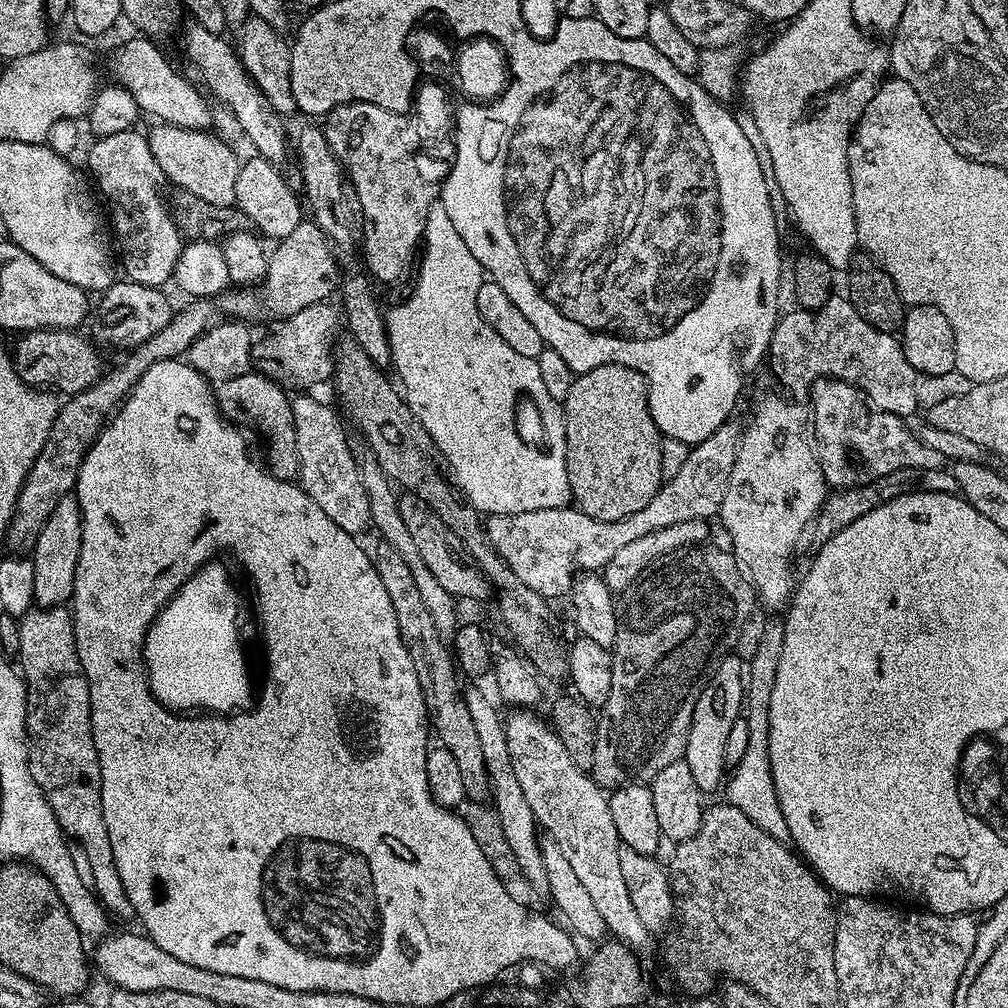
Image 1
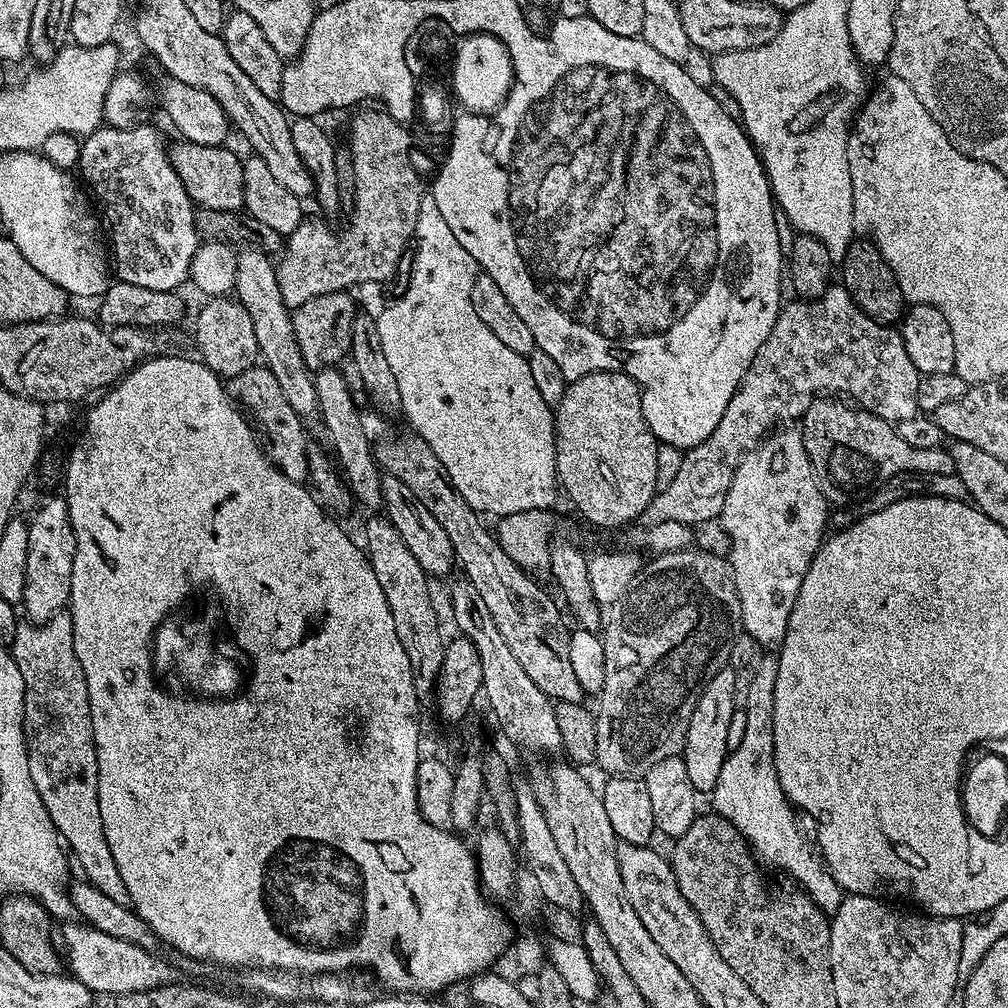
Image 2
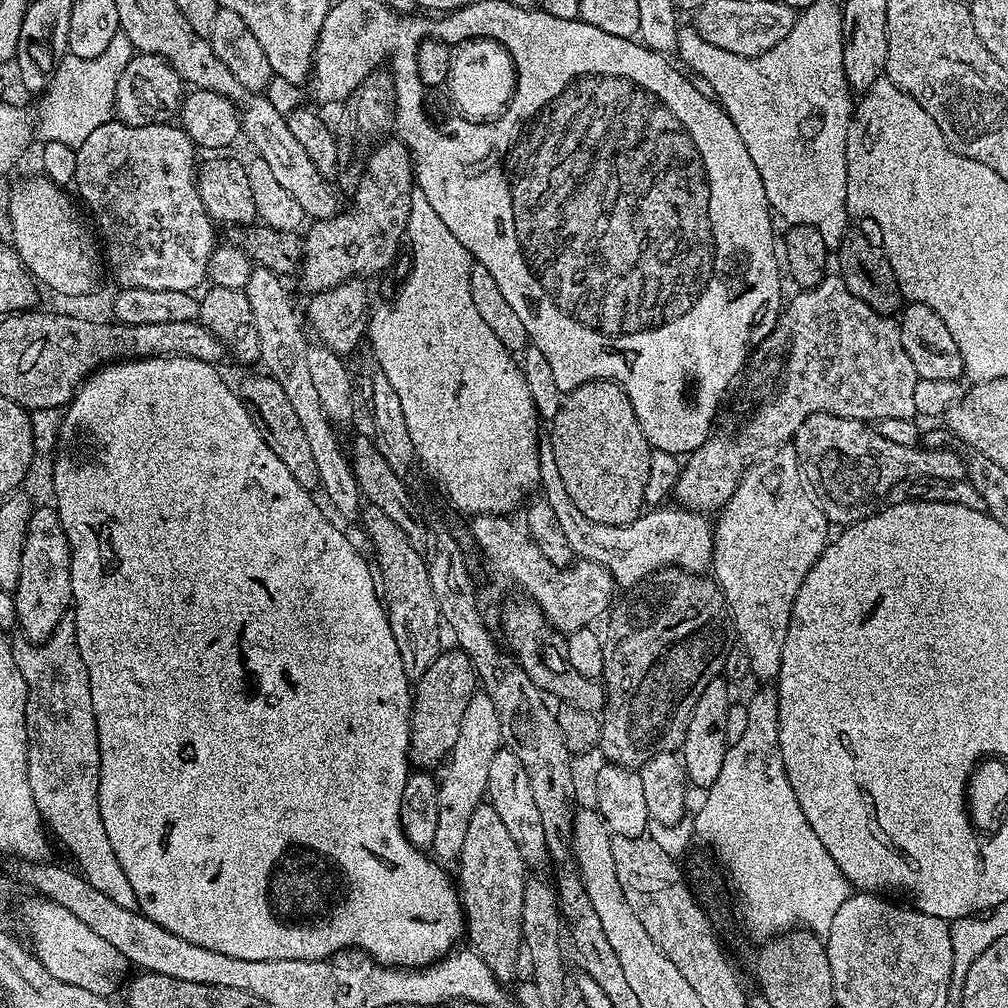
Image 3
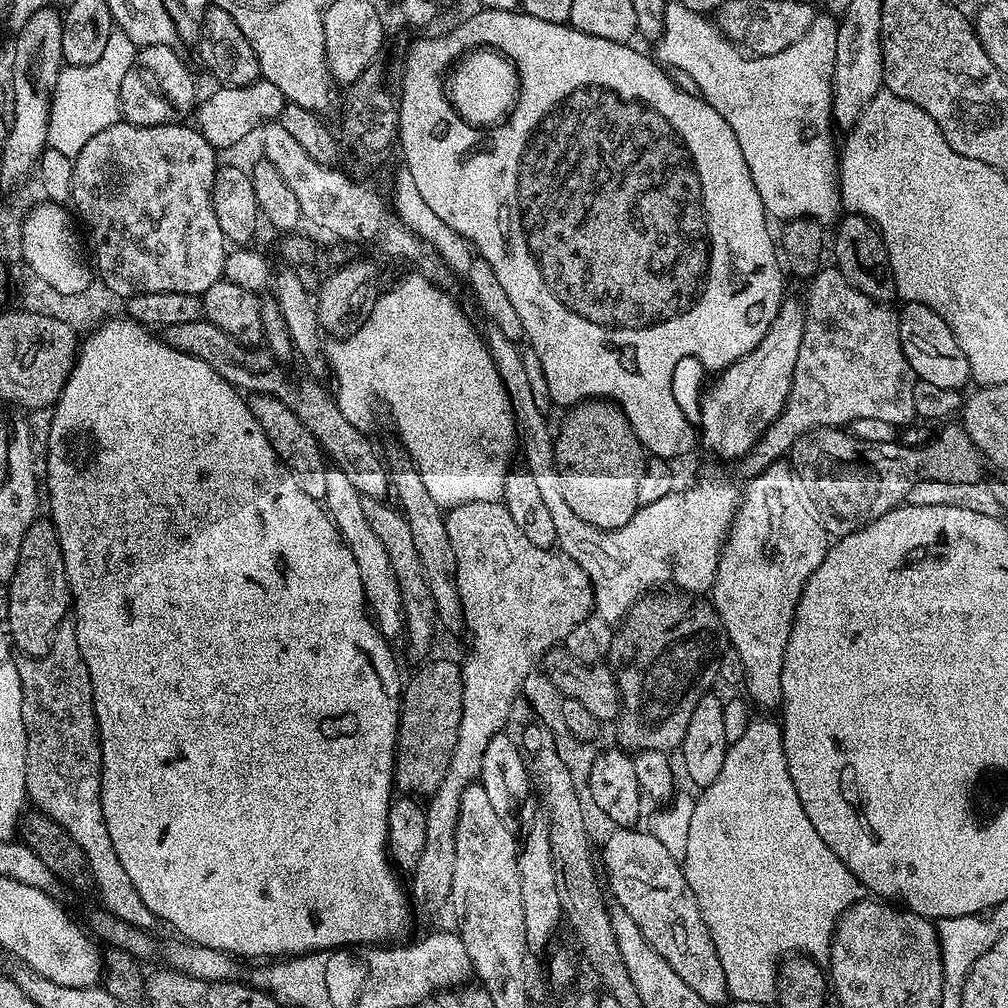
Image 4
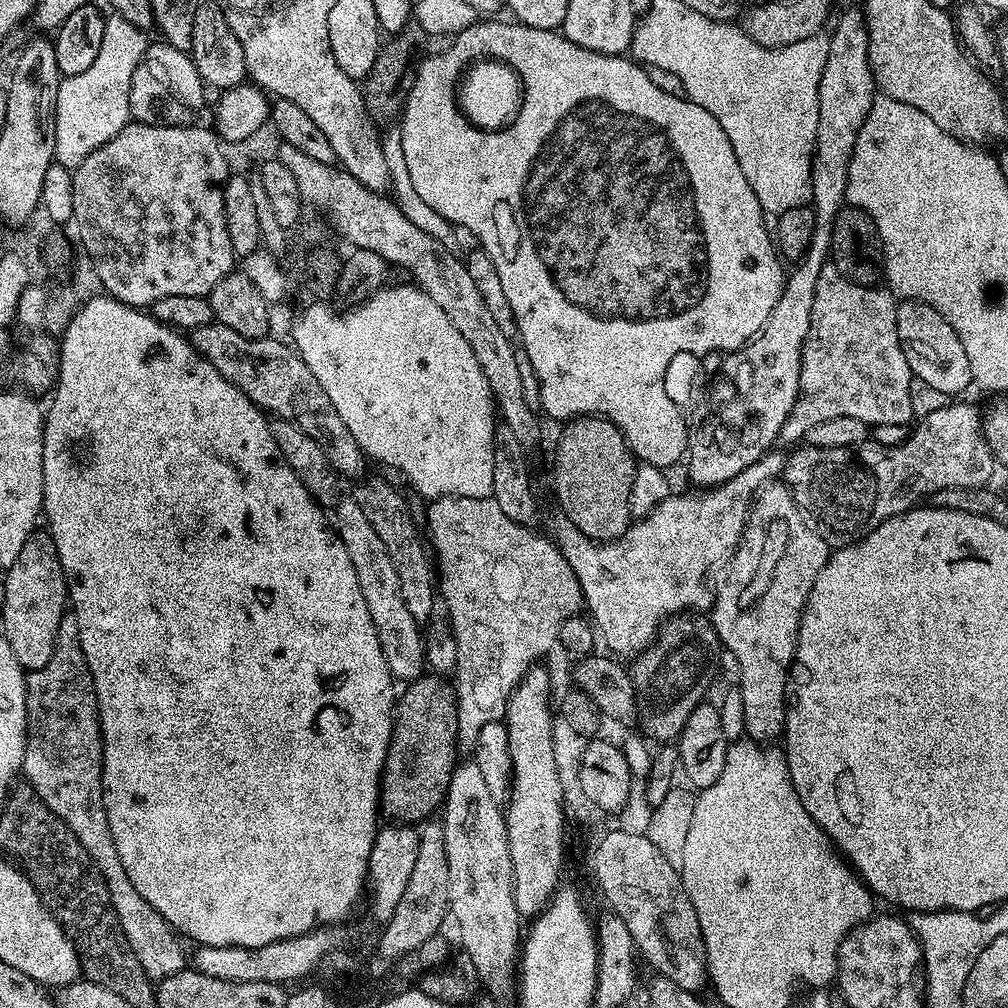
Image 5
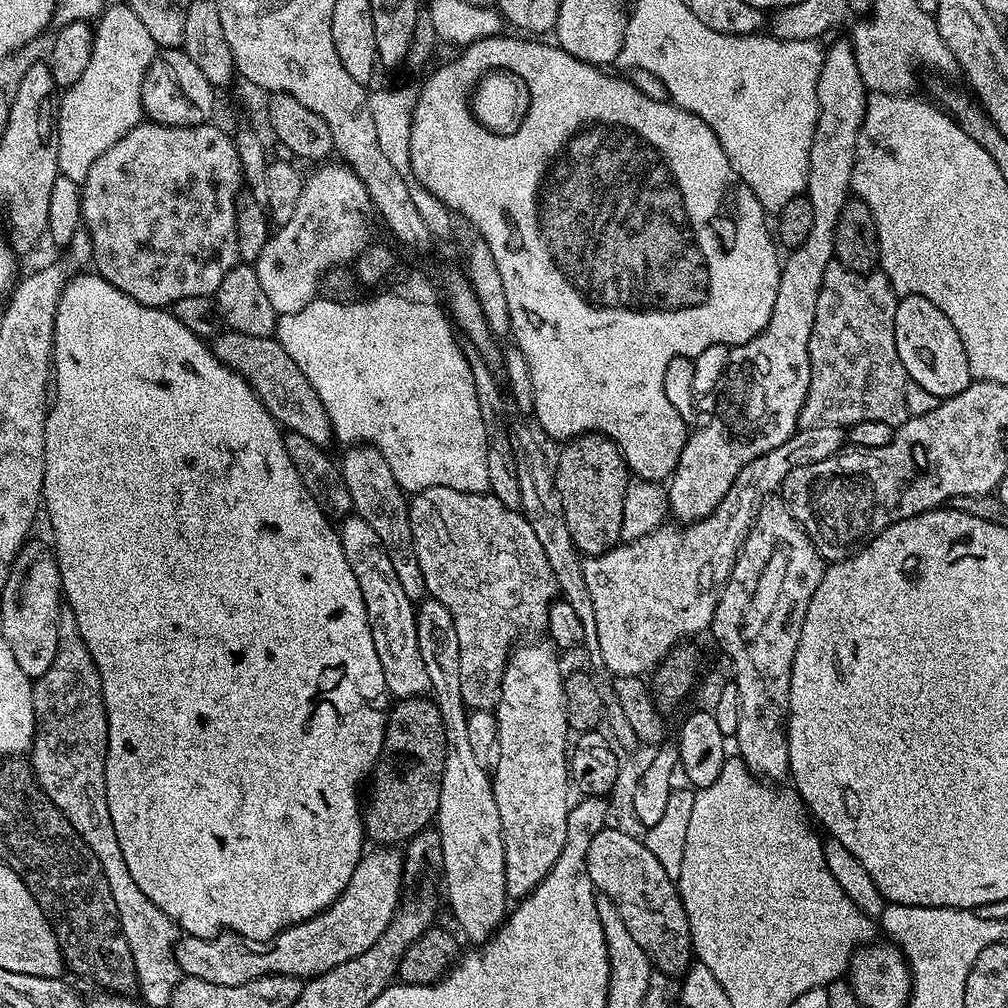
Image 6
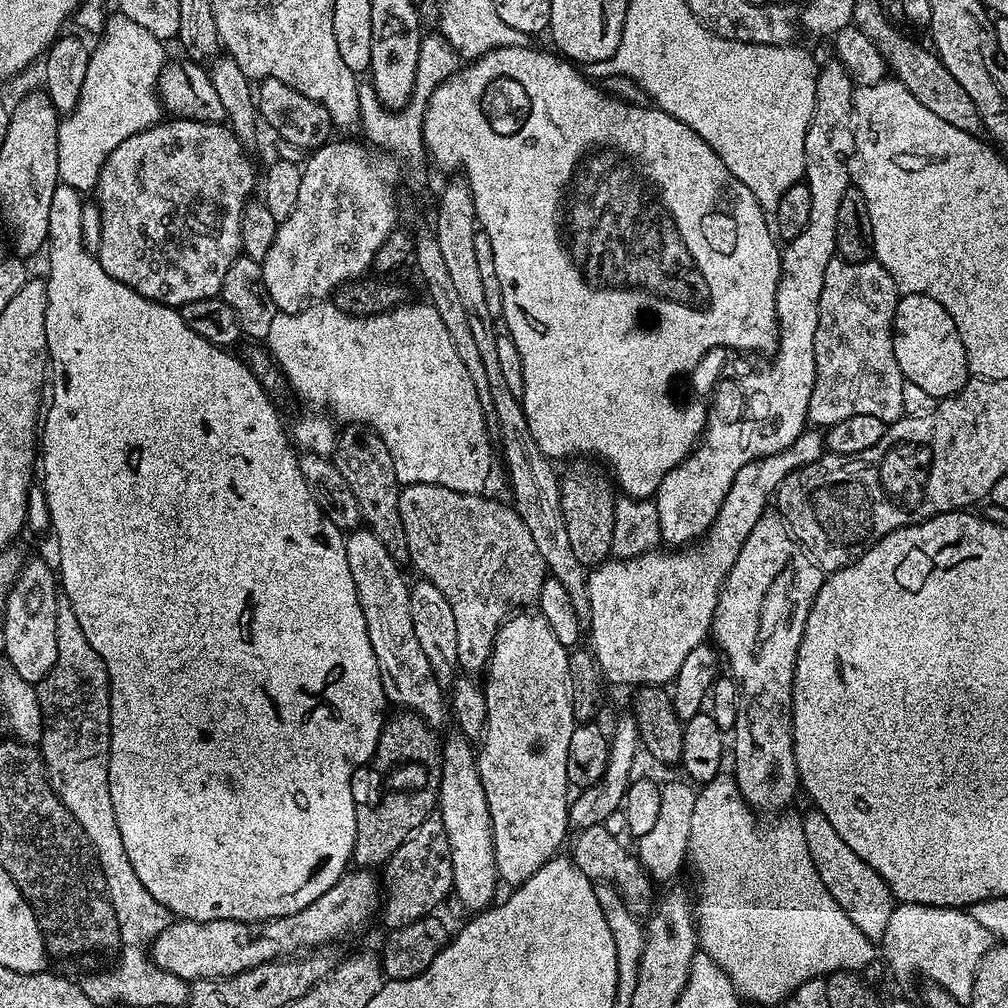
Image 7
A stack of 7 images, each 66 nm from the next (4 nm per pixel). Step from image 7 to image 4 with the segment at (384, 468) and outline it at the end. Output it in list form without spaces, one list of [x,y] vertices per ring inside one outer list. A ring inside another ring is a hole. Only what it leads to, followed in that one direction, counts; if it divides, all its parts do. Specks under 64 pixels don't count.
[[[365,496],[362,502],[362,510],[366,514],[366,519],[370,521],[370,527],[374,534],[378,534],[378,539],[382,546],[386,546],[386,558],[390,558],[394,574],[398,578],[398,590],[402,596],[402,610],[404,611],[404,636],[408,640],[408,652],[414,659],[423,661],[428,651],[432,648],[432,639],[436,636],[438,629],[438,617],[436,615],[436,600],[430,594],[430,586],[426,586],[426,574],[422,570],[422,558],[418,558],[418,550],[414,546],[414,534],[410,534],[410,526],[406,522],[404,513],[400,511],[395,503],[387,499],[376,500],[373,496]]]

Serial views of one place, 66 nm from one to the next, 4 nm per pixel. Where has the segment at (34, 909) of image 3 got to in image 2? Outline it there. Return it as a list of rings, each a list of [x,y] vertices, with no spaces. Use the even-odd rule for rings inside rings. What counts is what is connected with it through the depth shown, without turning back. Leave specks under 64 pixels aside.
[[[68,922],[63,928],[62,952],[66,957],[67,971],[93,994],[105,992],[109,998],[115,998],[134,994],[138,990],[152,990],[158,986],[181,983],[182,972],[180,976],[179,970],[170,961],[155,956],[155,951],[122,942],[122,938],[110,938],[110,934],[102,934],[102,930],[84,922]]]

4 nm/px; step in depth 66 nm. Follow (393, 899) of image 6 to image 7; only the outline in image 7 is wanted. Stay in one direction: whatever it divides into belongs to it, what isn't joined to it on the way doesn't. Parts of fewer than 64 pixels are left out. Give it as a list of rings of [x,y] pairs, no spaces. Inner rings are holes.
[[[349,870],[345,872],[343,878],[334,886],[330,886],[330,890],[326,890],[326,894],[322,894],[322,898],[318,898],[310,906],[306,906],[306,910],[298,910],[298,914],[290,914],[282,918],[274,918],[273,920],[262,920],[247,924],[246,922],[238,922],[237,920],[215,920],[214,922],[194,922],[193,920],[177,919],[170,926],[166,926],[166,930],[162,930],[162,934],[158,934],[158,938],[154,938],[150,945],[150,958],[162,970],[166,970],[170,974],[174,974],[178,978],[187,980],[225,980],[228,976],[237,976],[246,970],[250,970],[259,964],[265,964],[271,960],[282,960],[285,958],[295,957],[297,954],[303,954],[309,950],[315,950],[325,946],[335,945],[335,940],[344,940],[347,936],[352,936],[355,932],[360,932],[372,920],[372,915],[377,915],[378,909],[382,904],[382,884],[378,879],[377,873],[372,870]]]

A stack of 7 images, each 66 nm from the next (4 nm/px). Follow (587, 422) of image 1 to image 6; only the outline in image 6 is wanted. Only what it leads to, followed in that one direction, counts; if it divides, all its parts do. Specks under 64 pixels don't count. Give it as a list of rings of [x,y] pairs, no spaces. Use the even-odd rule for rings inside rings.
[[[585,432],[563,445],[560,461],[555,461],[557,492],[561,498],[566,529],[576,551],[585,557],[601,556],[621,543],[622,498],[630,483],[628,463],[620,448],[609,436]]]

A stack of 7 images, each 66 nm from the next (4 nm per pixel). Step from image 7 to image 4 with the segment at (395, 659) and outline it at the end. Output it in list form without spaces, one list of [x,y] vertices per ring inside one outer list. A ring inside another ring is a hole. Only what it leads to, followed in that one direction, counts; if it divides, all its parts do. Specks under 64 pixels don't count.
[[[335,466],[329,467],[326,474],[326,498],[322,502],[328,515],[342,534],[346,546],[350,546],[350,554],[354,554],[354,562],[358,562],[358,572],[362,574],[364,599],[368,601],[368,611],[376,622],[376,628],[385,640],[396,642],[404,636],[404,611],[402,596],[398,590],[398,578],[392,569],[390,558],[386,558],[386,546],[378,539],[378,534],[370,527],[370,521],[362,510],[364,497]]]

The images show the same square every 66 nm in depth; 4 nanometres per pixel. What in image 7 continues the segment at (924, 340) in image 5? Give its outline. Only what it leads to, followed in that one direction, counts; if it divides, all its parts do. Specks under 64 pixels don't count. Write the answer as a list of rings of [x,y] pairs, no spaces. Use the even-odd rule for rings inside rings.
[[[922,294],[901,295],[896,302],[896,313],[892,323],[894,358],[902,370],[905,381],[922,386],[926,394],[943,398],[954,396],[970,379],[966,350],[954,326],[954,318],[934,302],[934,298]]]

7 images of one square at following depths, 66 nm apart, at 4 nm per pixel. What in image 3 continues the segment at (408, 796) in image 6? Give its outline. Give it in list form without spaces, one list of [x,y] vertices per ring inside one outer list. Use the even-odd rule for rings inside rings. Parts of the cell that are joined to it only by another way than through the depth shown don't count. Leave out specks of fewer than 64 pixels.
[[[459,647],[441,651],[434,662],[415,681],[414,695],[412,697],[412,729],[408,743],[408,758],[411,767],[416,770],[436,770],[442,762],[447,761],[454,750],[454,742],[458,742],[458,729],[462,726],[462,717],[466,714],[466,706],[470,706],[470,698],[478,691],[478,677],[476,667],[470,662],[467,654],[460,651]]]

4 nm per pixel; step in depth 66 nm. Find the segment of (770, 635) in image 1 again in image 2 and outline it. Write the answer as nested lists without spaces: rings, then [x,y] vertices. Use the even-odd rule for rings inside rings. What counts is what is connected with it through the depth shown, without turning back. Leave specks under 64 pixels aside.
[[[775,655],[772,656],[764,656],[760,661],[756,664],[756,673],[752,676],[752,681],[748,684],[748,689],[743,689],[742,692],[742,707],[744,709],[744,713],[746,714],[746,726],[742,733],[742,742],[738,742],[738,746],[734,746],[730,749],[727,758],[722,762],[722,774],[718,774],[718,782],[714,787],[712,787],[712,791],[710,793],[710,799],[712,799],[712,804],[714,807],[715,815],[722,817],[724,820],[728,820],[731,822],[737,830],[741,834],[743,834],[744,839],[747,840],[749,849],[754,853],[757,861],[761,865],[767,866],[769,864],[772,868],[777,868],[780,872],[785,872],[788,876],[793,876],[795,883],[799,885],[803,891],[808,893],[808,896],[812,901],[817,904],[817,906],[823,910],[823,912],[827,912],[829,914],[836,912],[838,910],[838,906],[840,905],[842,899],[842,890],[838,886],[838,882],[834,882],[834,878],[830,874],[830,870],[824,864],[824,859],[821,858],[819,851],[810,843],[809,837],[808,840],[804,837],[804,832],[800,829],[800,824],[796,821],[796,816],[798,817],[797,809],[792,807],[791,802],[786,798],[786,794],[782,790],[782,782],[778,782],[778,770],[774,766],[774,682],[778,682],[778,659]]]

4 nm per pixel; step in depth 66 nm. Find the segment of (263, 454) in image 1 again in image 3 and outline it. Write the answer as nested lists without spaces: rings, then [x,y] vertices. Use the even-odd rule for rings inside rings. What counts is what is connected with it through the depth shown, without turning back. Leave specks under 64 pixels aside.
[[[267,374],[260,376],[248,376],[241,384],[238,384],[238,395],[248,408],[248,413],[252,416],[252,421],[258,426],[266,446],[278,454],[278,459],[286,465],[286,470],[298,478],[298,482],[309,490],[320,488],[320,478],[318,476],[318,465],[314,462],[314,453],[310,450],[310,442],[306,438],[305,431],[302,430],[302,422],[298,422],[298,414],[294,414],[294,409],[286,399],[286,393],[274,378]]]

